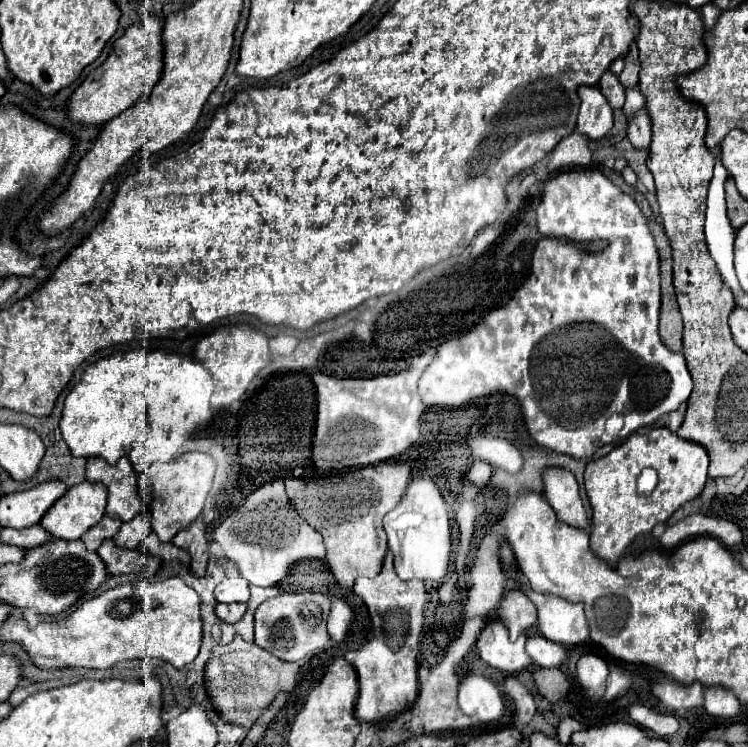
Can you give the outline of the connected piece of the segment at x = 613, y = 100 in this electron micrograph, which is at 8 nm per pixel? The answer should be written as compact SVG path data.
M606 71L606 75L602 75L600 89L606 95L608 103L612 105L612 109L622 109L624 99L626 99L626 89L618 81L618 75L614 75L612 71Z

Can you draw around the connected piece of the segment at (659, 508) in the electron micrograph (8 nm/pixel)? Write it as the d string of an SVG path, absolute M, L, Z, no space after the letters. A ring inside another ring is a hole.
M656 427L648 435L634 433L606 457L590 461L584 471L584 487L594 511L592 549L596 555L610 565L616 565L636 535L652 531L678 507L698 497L706 485L706 475L708 453L704 447L680 439L666 427ZM646 467L656 469L658 485L650 495L640 495L636 489L636 479Z

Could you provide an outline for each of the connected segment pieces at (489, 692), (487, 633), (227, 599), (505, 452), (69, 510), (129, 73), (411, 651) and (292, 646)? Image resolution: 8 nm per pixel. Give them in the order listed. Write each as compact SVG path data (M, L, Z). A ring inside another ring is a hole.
M468 675L460 681L458 705L466 715L482 723L496 721L504 715L504 701L498 687L482 675Z
M492 621L482 629L476 641L476 649L482 661L486 661L490 667L506 673L518 673L532 663L532 659L526 655L524 643L526 635L510 641L506 627L500 621Z
M228 577L214 589L214 597L218 603L248 603L248 581L242 577Z
M474 437L468 441L470 451L476 459L490 463L492 467L502 467L508 473L518 473L522 469L520 451L506 439L500 437Z
M88 483L70 487L42 517L40 525L54 539L80 539L94 527L106 507L106 487L102 483Z
M146 11L140 23L134 23L114 41L108 59L94 69L68 101L72 121L102 125L108 119L126 111L132 103L152 91L162 75L162 23L156 13Z
M388 551L386 559L384 559L384 565L382 565L382 571L372 579L358 577L356 583L354 583L354 591L366 603L368 613L370 613L370 621L372 621L372 639L368 643L364 643L362 647L358 647L358 649L346 651L346 655L344 655L346 661L356 669L358 683L360 683L356 717L360 721L368 721L368 723L384 723L384 721L392 719L394 715L398 715L400 711L408 709L414 703L416 695L418 695L418 677L416 677L418 663L416 661L418 661L418 647L420 647L418 639L420 639L420 633L422 633L420 625L424 625L426 589L424 589L424 583L418 581L418 579L412 579L412 581L398 579L398 575L394 571L394 565L392 565L392 555Z
M280 593L266 599L254 615L254 643L284 661L300 661L310 653L326 651L330 647L326 633L330 603L330 597L322 593Z

